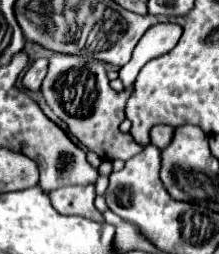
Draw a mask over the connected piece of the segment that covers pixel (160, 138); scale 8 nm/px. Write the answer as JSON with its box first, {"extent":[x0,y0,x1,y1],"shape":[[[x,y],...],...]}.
{"extent":[150,124,174,148],"shape":[[[162,124],[154,126],[150,130],[150,144],[158,146],[158,148],[166,148],[166,144],[170,144],[170,140],[172,140],[172,132],[174,132],[172,126],[162,126]]]}

